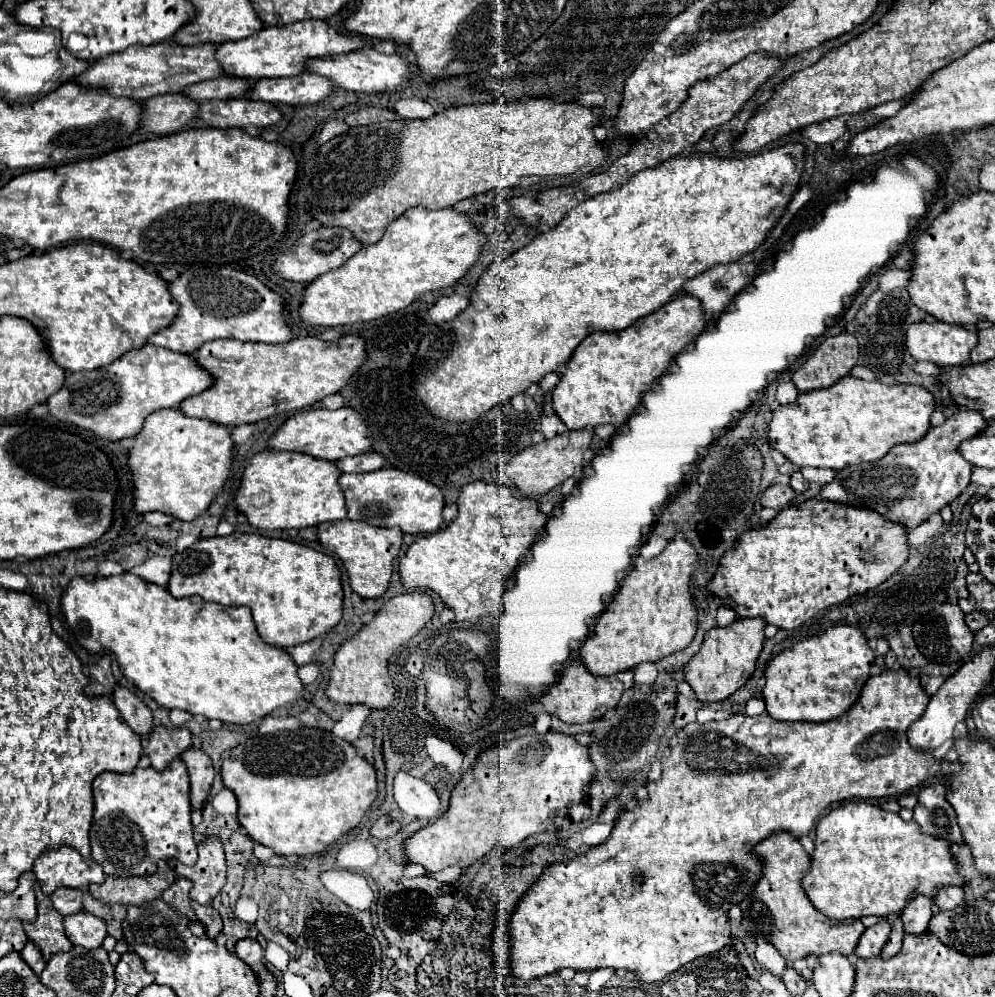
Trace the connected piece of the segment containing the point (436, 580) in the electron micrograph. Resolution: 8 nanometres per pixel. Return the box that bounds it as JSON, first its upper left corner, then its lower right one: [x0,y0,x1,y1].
[399,482,547,624]

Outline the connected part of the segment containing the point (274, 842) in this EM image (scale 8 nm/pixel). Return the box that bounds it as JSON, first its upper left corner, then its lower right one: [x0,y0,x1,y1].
[221,728,377,856]

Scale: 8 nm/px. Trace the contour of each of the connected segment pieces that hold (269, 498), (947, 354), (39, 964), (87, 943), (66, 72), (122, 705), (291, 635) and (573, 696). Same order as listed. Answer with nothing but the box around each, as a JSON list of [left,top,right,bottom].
[[235,450,385,530],[907,322,977,366],[21,942,45,976],[63,910,107,950],[57,44,87,82],[113,686,153,736],[167,532,343,648],[527,662,633,724]]

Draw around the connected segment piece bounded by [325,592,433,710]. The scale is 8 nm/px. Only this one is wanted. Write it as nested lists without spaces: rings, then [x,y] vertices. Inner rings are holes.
[[[411,592],[391,598],[375,614],[375,618],[365,624],[353,638],[345,640],[333,656],[333,666],[329,670],[329,684],[325,694],[337,704],[363,704],[371,710],[387,708],[395,698],[393,680],[387,672],[387,658],[395,652],[399,644],[409,642],[429,620],[433,618],[431,596]]]

